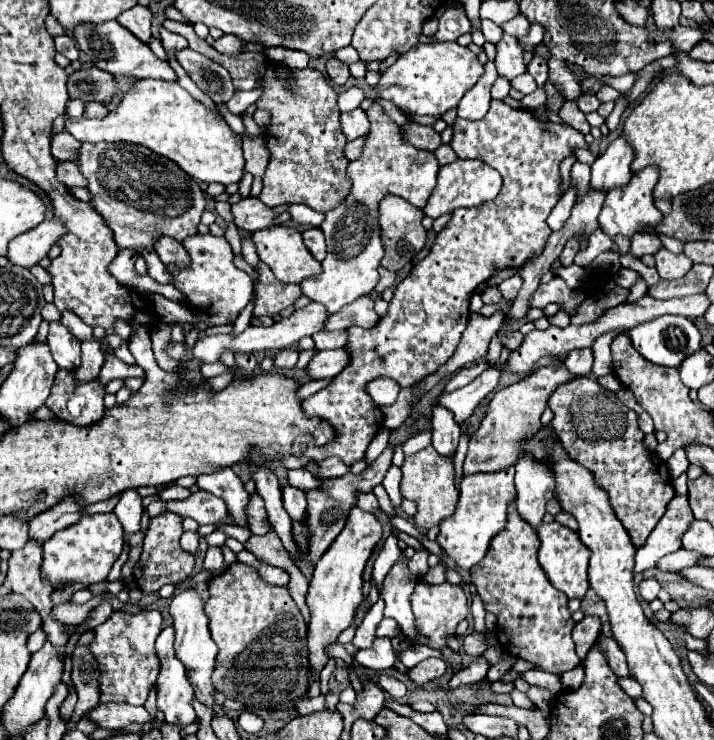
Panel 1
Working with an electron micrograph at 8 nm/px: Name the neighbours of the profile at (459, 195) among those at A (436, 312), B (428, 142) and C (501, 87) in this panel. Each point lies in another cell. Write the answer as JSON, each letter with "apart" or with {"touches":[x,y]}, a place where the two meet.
{"A":{"touches":[491,168]},"B":"apart","C":"apart"}

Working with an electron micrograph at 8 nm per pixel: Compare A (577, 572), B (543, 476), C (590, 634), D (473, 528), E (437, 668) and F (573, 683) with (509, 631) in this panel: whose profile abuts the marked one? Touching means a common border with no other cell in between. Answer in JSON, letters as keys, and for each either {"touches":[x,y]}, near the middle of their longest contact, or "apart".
{"A":{"touches":[543,569]},"B":{"touches":[521,517]},"C":{"touches":[574,643]},"D":{"touches":[495,535]},"E":"apart","F":{"touches":[569,670]}}

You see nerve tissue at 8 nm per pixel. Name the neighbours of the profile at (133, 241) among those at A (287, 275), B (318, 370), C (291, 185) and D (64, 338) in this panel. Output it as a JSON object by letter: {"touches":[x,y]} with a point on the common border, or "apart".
{"A":"apart","B":"apart","C":"apart","D":"apart"}

